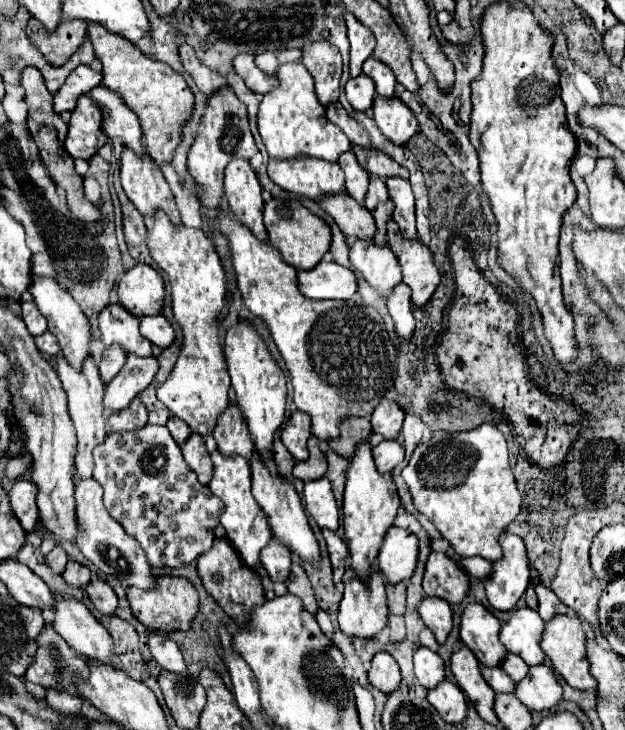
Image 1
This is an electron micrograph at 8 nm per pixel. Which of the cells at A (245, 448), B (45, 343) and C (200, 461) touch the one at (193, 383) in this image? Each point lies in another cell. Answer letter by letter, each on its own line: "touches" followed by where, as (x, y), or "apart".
A: touches (219, 416)
B: apart
C: touches (197, 433)

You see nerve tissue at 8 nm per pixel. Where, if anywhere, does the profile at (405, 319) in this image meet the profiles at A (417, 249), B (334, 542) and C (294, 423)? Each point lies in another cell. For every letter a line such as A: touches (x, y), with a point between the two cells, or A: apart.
A: touches (410, 293)
B: apart
C: apart

